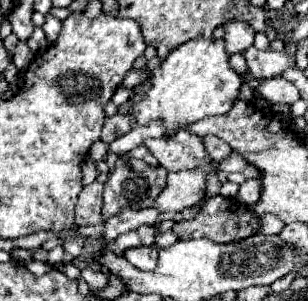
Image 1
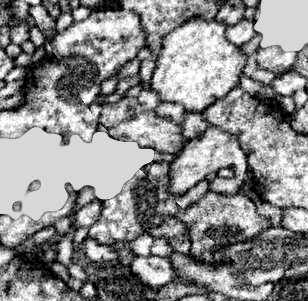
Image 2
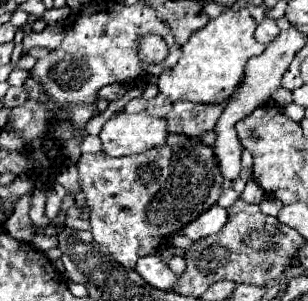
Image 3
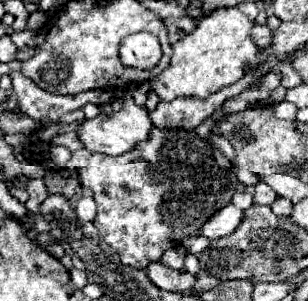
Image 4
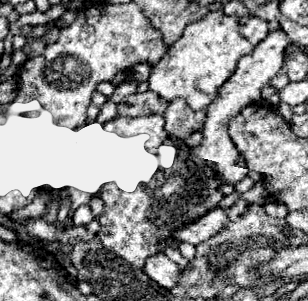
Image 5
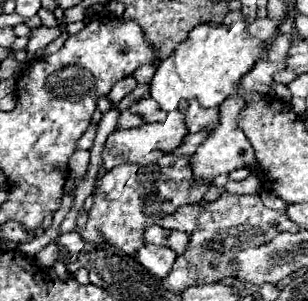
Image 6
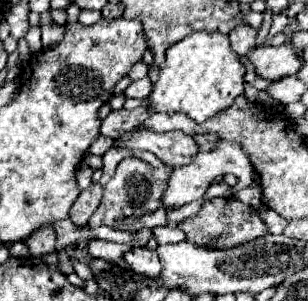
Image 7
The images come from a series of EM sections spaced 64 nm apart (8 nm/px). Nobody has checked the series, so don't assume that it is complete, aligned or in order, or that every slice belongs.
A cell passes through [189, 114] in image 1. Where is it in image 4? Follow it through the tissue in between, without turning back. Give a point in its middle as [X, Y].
[216, 55]

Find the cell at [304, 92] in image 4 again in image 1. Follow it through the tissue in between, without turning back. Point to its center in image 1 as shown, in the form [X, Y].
[278, 91]

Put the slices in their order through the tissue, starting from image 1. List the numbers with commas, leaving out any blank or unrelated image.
1, 7, 2, 6, 5, 3, 4

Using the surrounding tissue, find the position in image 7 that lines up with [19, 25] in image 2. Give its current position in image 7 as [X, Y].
[14, 18]

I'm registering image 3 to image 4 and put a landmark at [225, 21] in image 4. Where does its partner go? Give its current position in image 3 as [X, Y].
[235, 21]

